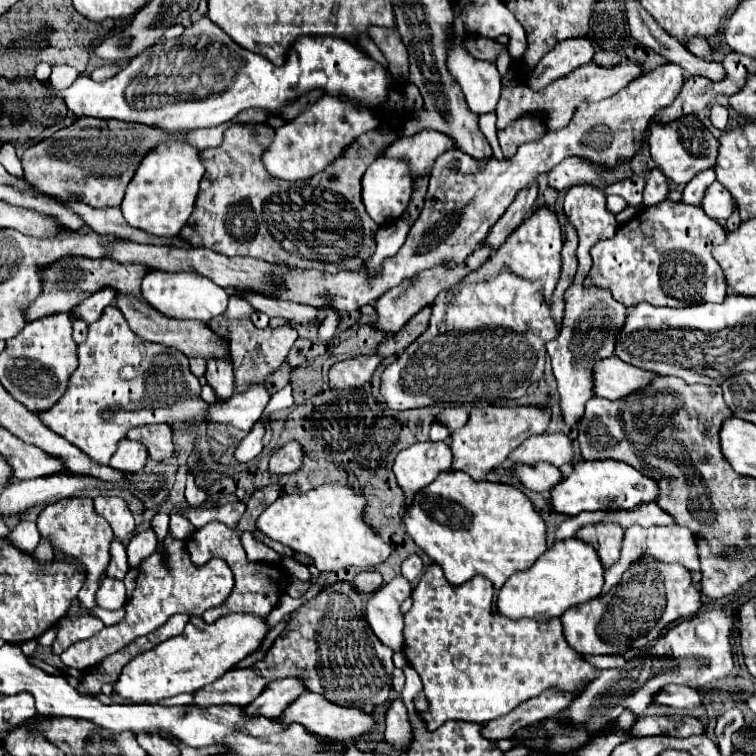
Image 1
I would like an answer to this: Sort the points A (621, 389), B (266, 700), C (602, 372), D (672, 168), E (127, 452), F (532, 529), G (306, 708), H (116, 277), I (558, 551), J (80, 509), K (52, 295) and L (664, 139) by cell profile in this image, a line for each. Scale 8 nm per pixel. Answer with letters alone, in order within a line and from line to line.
A C
B
D L
E
F
G
H K
I
J

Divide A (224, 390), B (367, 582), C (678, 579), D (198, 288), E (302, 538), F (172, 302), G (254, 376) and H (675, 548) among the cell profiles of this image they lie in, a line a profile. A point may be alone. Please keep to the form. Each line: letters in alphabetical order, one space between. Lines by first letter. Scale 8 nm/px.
A
B
C
D F
E
G
H

